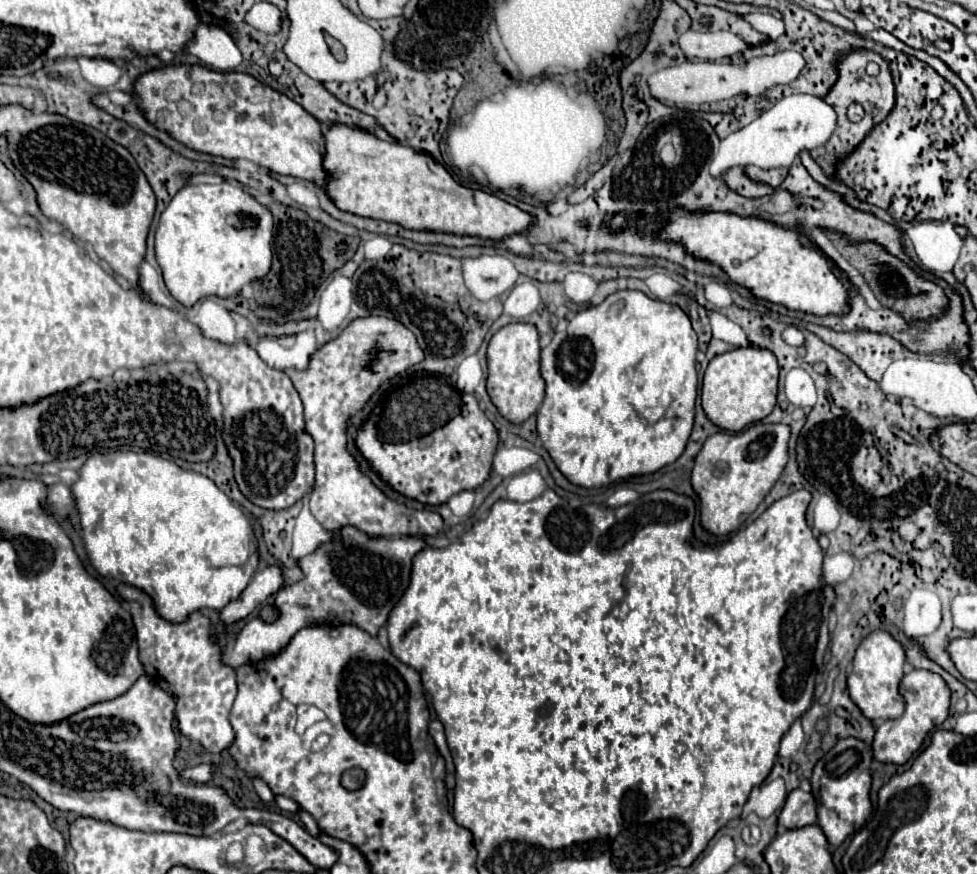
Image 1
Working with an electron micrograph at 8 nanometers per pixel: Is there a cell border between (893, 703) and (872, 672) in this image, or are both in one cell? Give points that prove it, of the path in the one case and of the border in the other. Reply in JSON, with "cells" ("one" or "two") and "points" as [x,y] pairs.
{"cells":"one","points":[[870,689]]}

